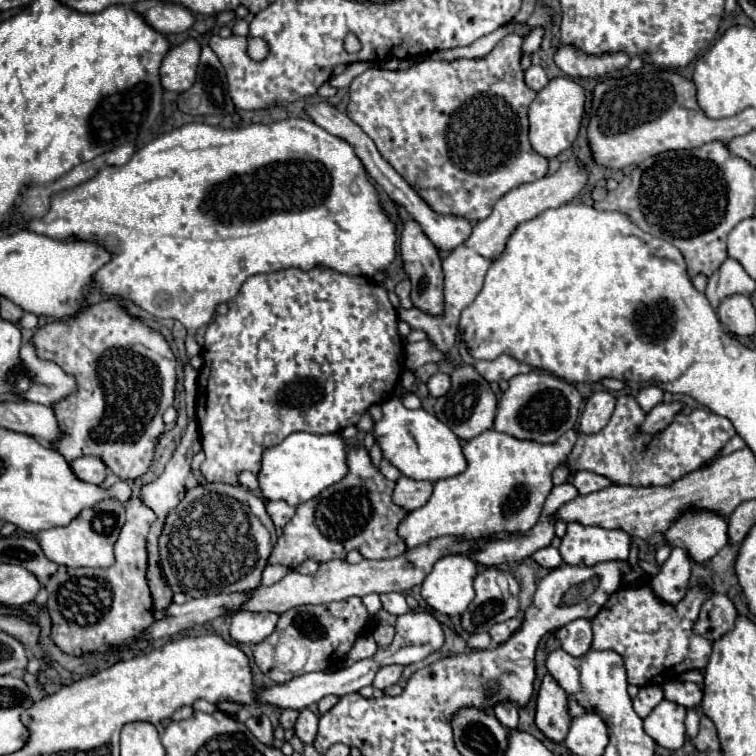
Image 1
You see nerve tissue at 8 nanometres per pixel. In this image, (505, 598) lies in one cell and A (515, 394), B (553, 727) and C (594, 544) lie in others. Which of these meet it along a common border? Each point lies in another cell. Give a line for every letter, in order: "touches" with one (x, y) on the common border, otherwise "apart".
A: apart
B: apart
C: apart

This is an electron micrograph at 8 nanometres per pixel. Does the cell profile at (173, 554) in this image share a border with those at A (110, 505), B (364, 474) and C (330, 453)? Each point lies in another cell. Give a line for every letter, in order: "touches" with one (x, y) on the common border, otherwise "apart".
A: apart
B: touches (271, 551)
C: touches (261, 497)

